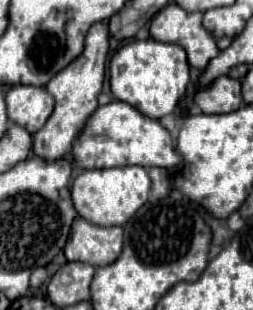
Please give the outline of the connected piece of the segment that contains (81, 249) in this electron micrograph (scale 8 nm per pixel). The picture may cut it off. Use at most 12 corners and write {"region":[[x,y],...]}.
{"region":[[79,217],[65,257],[103,267],[121,255],[121,227]]}

